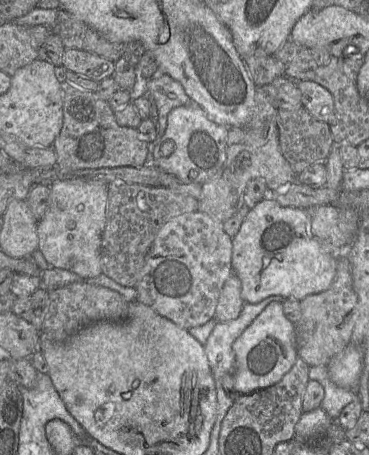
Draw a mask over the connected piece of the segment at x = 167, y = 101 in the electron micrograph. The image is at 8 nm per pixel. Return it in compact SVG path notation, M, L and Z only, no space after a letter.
M160 71L146 81L146 90L153 97L158 110L158 131L156 139L149 143L149 153L145 163L145 165L153 165L152 152L166 130L169 112L192 101L179 81Z

